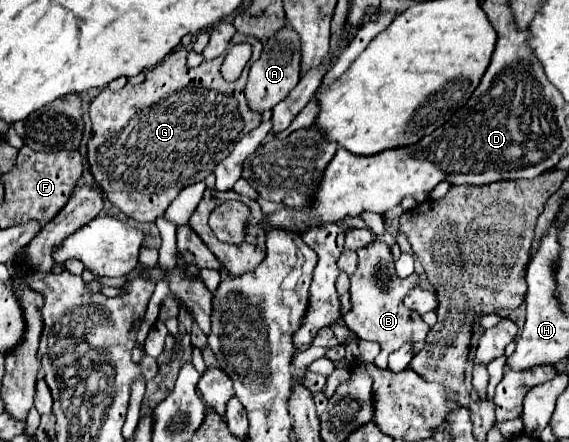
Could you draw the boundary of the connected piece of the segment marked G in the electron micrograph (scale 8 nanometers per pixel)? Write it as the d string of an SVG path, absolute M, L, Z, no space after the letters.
M236 32L232 44L244 40L252 44L252 58L236 82L226 82L220 74L224 54L214 60L204 60L196 68L188 68L188 50L178 46L168 58L146 70L142 84L126 84L118 92L104 88L90 104L94 124L94 134L88 142L90 170L96 186L128 218L154 222L182 188L202 182L228 158L232 146L244 134L260 126L262 116L250 110L244 86L250 64L262 52L262 42Z

